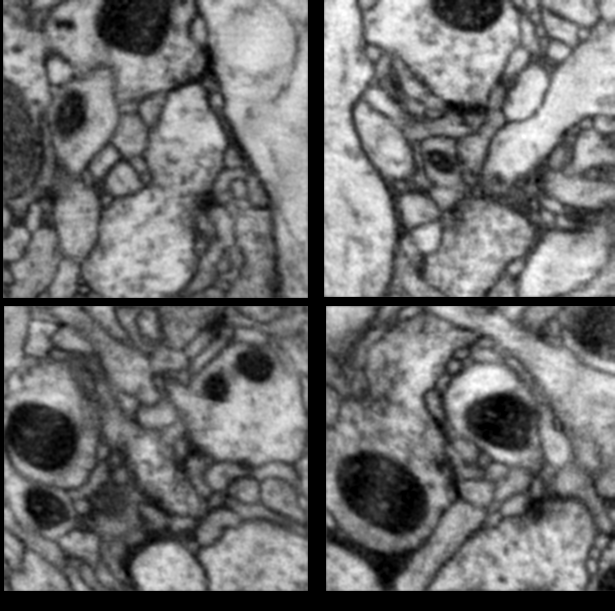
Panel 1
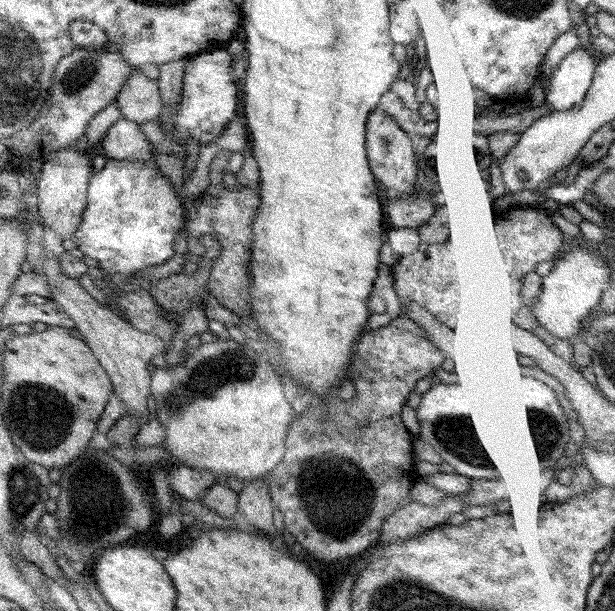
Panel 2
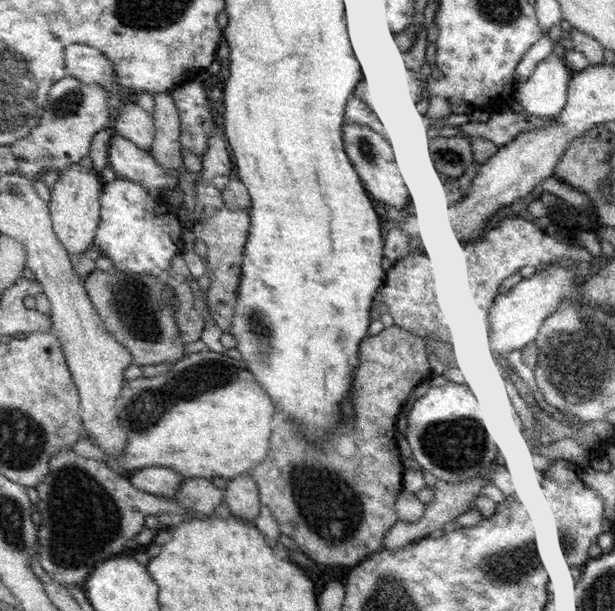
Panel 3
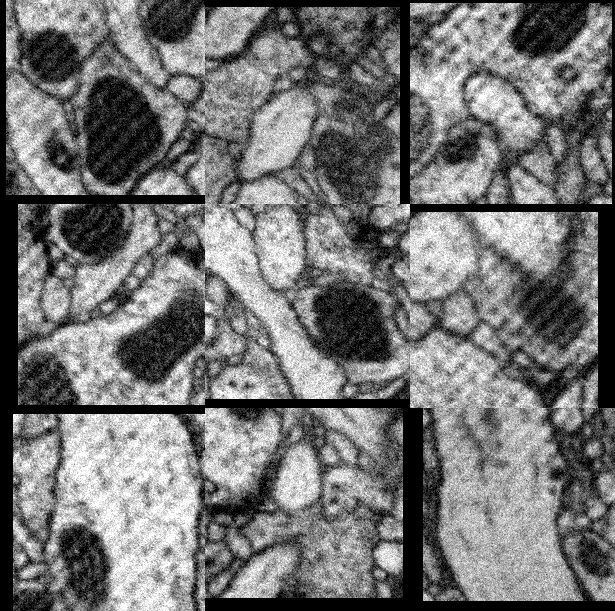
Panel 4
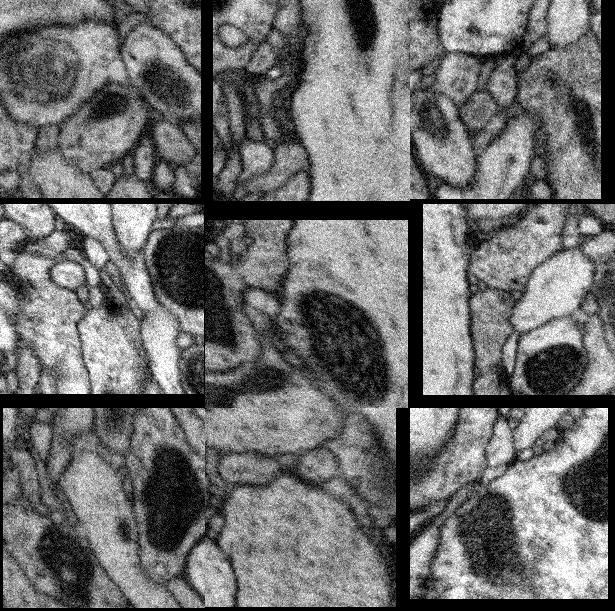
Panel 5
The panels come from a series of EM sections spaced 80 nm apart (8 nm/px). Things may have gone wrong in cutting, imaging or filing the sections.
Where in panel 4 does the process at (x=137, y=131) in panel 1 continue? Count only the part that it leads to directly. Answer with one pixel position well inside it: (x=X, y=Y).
(x=539, y=163)

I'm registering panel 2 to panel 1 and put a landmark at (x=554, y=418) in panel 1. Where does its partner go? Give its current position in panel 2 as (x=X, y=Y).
(x=575, y=443)

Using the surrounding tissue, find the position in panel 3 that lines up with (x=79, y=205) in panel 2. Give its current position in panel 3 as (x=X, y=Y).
(x=90, y=208)

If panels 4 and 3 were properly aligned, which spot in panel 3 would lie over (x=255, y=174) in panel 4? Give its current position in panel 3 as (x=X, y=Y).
(x=449, y=375)

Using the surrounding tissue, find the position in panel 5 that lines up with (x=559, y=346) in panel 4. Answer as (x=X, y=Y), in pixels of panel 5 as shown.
(x=425, y=490)

